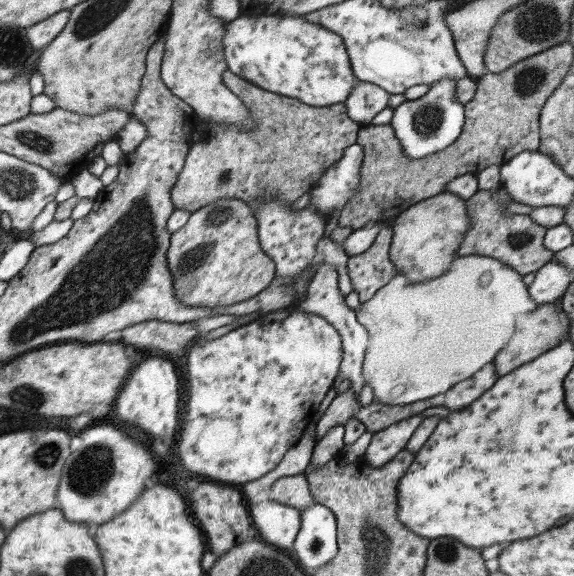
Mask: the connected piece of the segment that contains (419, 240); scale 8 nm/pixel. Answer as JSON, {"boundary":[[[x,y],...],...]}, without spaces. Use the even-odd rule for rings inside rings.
{"boundary":[[[448,191],[412,204],[391,221],[390,261],[394,263],[398,274],[404,275],[410,283],[420,283],[446,273],[454,259],[458,259],[460,243],[472,227],[466,200]]]}

